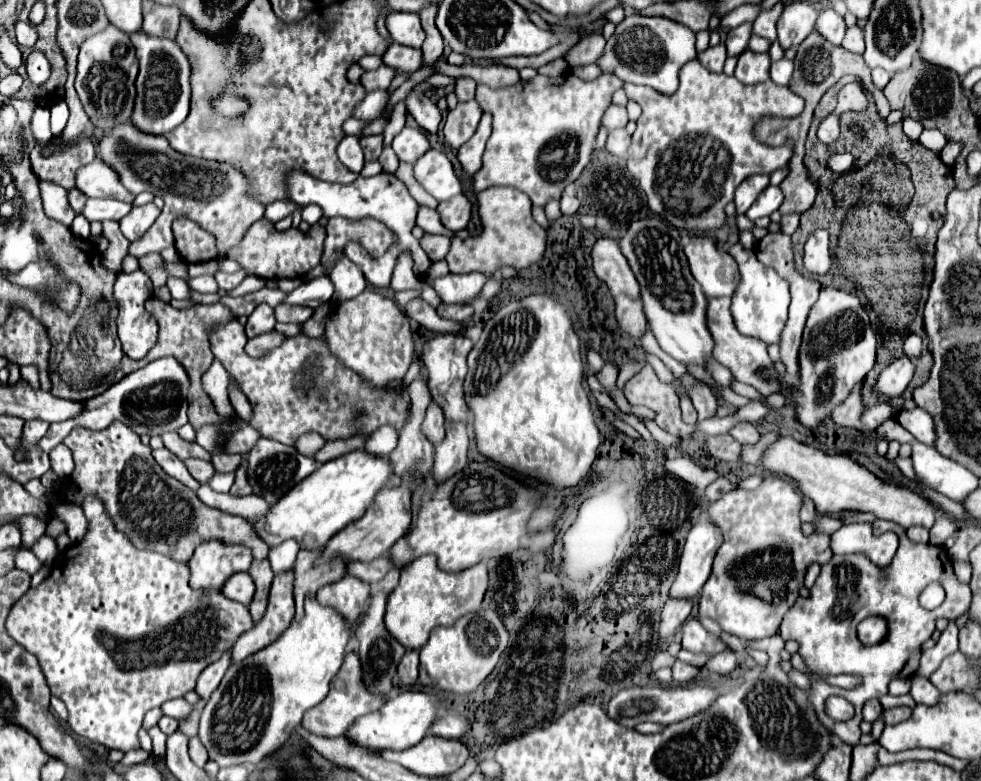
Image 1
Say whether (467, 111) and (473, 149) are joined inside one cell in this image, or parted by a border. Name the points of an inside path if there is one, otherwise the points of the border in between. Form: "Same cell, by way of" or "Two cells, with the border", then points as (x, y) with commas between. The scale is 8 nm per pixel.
Two cells, with the border (457, 149), (460, 148), (462, 144), (465, 144), (476, 133), (476, 128), (480, 123), (483, 111)

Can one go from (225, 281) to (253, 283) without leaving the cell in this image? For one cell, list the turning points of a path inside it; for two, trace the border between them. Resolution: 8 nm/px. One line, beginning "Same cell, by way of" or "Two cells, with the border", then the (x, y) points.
Two cells, with the border (228, 293), (234, 288), (237, 288), (238, 285), (240, 285), (240, 283), (243, 282), (249, 275)

